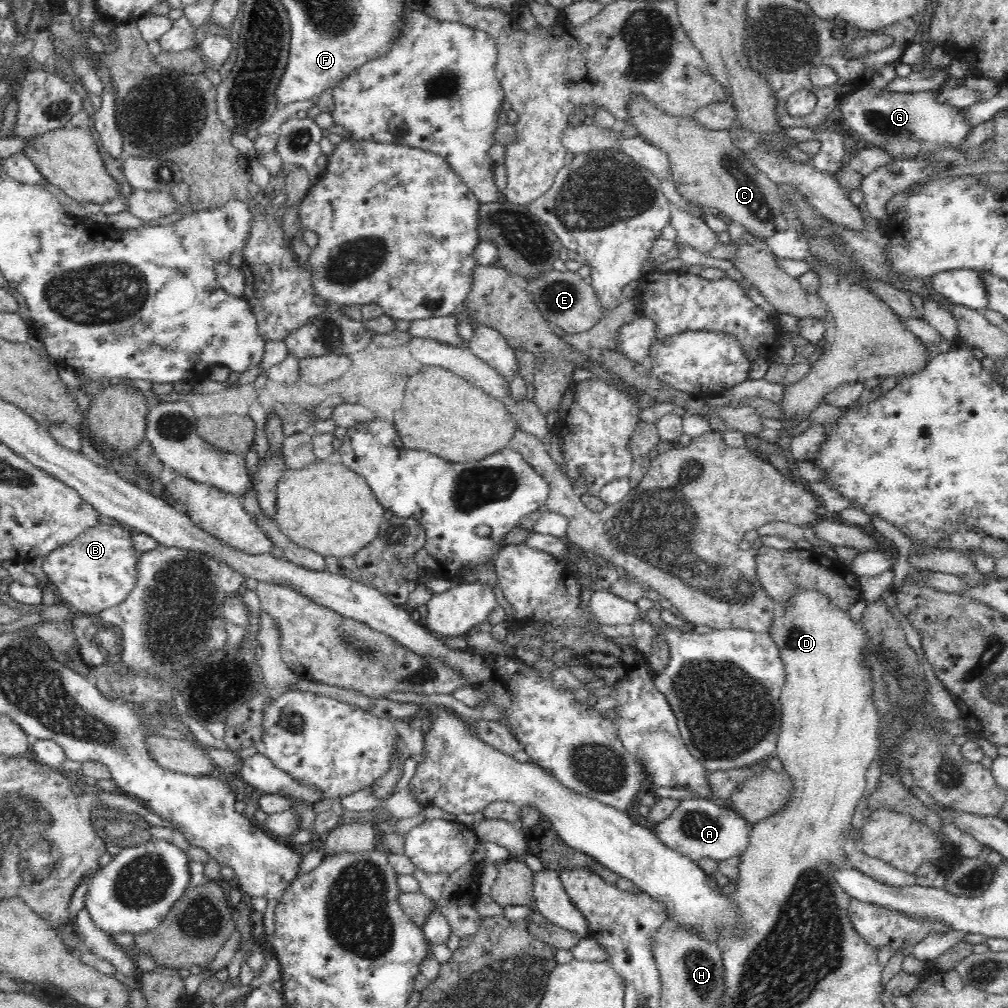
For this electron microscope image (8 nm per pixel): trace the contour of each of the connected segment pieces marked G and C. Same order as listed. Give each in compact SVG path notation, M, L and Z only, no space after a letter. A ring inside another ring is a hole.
M869 83L842 96L838 108L844 122L868 144L884 146L898 158L914 156L918 152L928 154L940 150L942 146L960 144L970 132L970 124L964 122L962 110L938 103L932 91L899 93Z
M630 94L626 103L639 136L668 155L677 191L685 200L718 208L733 222L758 236L774 236L790 228L790 222L782 215L780 186L750 164L742 150L732 143L730 132L706 128L692 118L669 115L646 102L640 94Z

